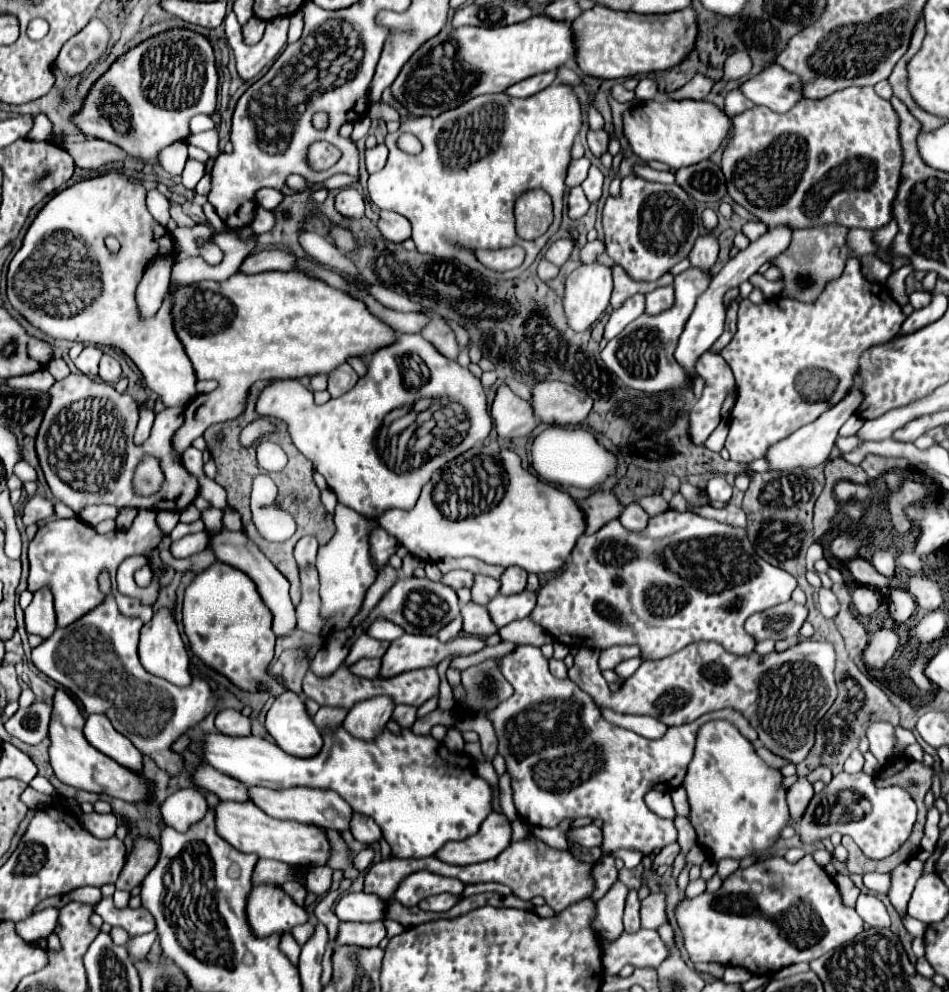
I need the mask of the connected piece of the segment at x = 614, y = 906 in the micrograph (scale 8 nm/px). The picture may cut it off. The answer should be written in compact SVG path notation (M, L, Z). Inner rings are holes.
M615 882L611 890L595 902L595 918L591 920L591 928L599 932L599 936L613 940L623 932L623 906L627 896L627 886Z

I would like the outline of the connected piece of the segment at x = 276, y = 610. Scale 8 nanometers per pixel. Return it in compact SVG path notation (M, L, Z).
M223 530L221 534L217 534L217 536L213 536L209 540L209 546L213 548L215 556L221 562L245 572L255 582L255 586L257 586L257 590L261 594L261 600L265 602L265 606L273 614L273 632L275 632L275 636L277 638L291 636L293 630L297 628L297 614L295 614L295 606L293 606L291 596L289 596L289 580L261 554L261 550L257 550L257 546L253 546L253 542L249 542L249 538L245 538L243 532Z

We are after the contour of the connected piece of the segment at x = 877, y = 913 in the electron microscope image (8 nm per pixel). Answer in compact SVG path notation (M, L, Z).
M861 894L857 898L855 910L873 928L887 928L889 926L889 912L887 912L885 904L873 894Z

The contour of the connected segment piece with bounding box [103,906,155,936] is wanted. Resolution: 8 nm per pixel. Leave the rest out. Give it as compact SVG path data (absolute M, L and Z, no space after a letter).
M129 906L127 908L117 908L121 910L121 918L103 918L103 922L111 924L111 926L121 926L129 932L129 936L139 936L145 932L155 930L155 920L151 916L151 912L143 906L135 908L135 918L127 918L129 916Z

